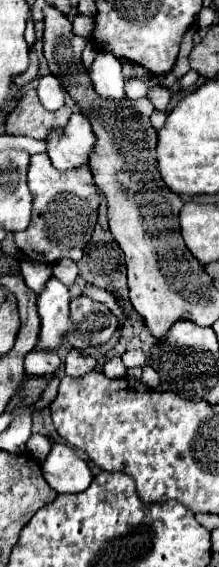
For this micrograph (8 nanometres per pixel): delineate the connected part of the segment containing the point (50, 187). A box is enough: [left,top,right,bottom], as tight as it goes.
[16,152,100,264]

